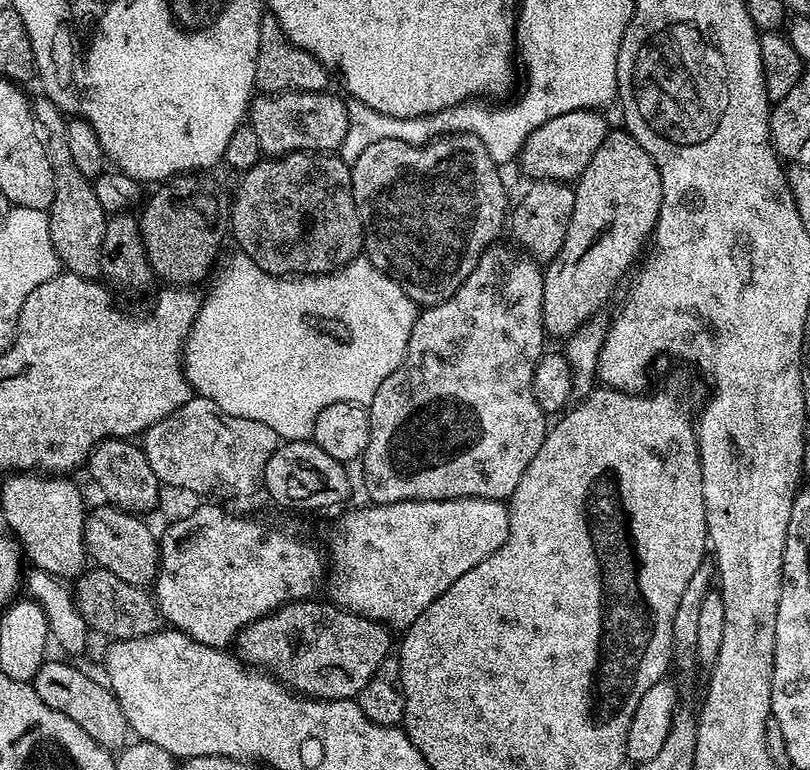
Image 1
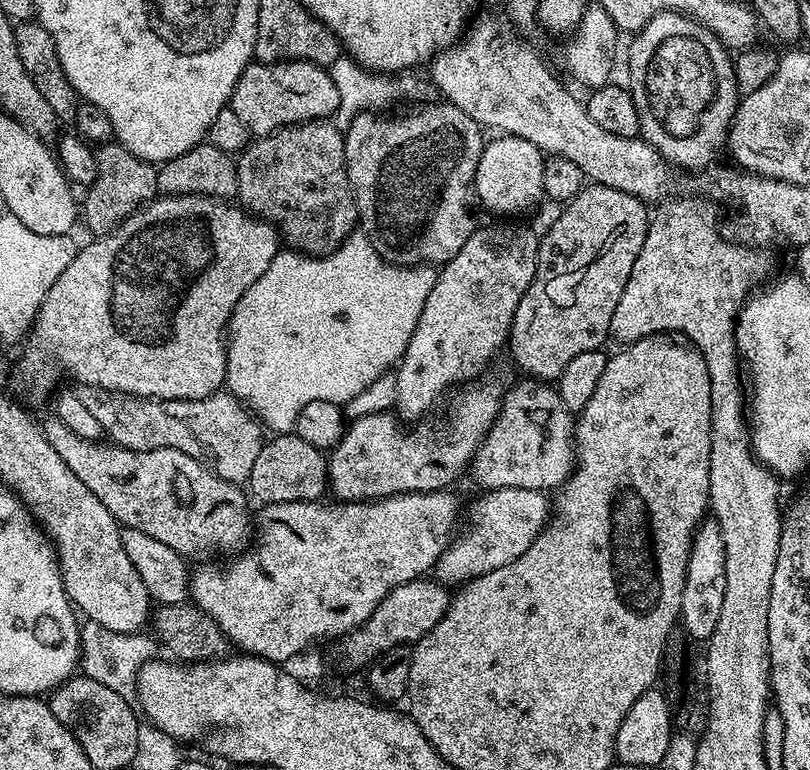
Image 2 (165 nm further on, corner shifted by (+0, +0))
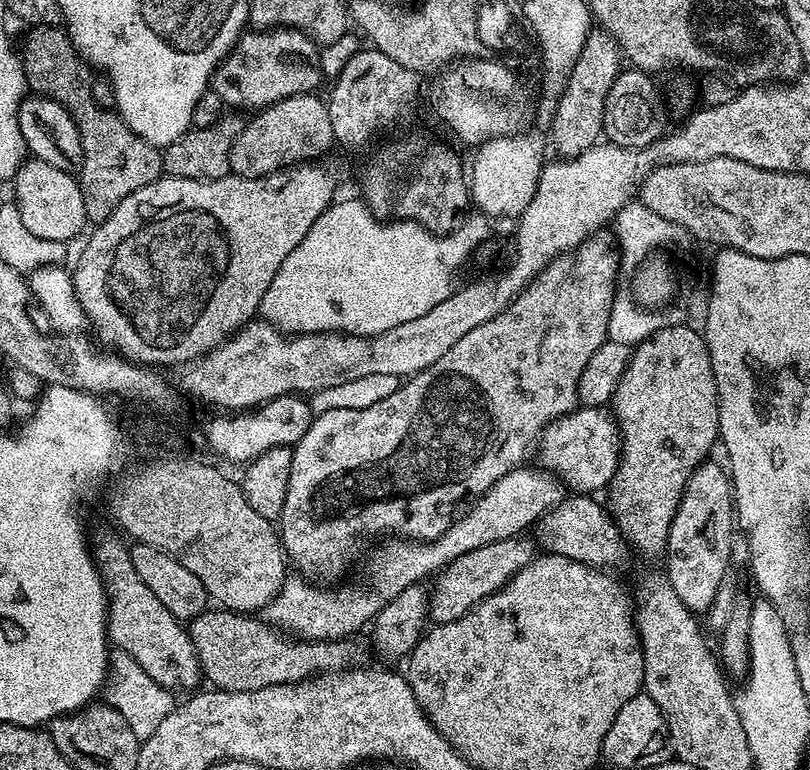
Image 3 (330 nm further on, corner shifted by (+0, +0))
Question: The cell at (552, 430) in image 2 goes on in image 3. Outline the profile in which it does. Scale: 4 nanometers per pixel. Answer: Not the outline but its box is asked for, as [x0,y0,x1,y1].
[542,407,620,494]

